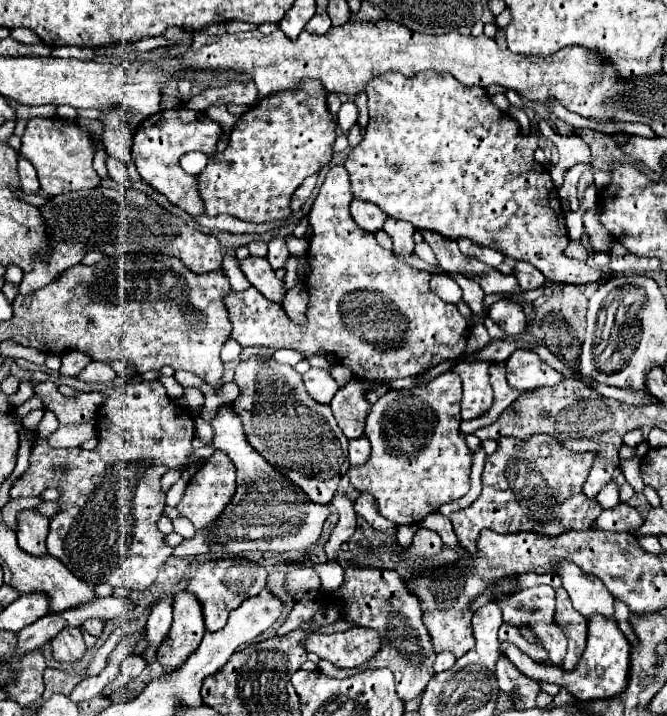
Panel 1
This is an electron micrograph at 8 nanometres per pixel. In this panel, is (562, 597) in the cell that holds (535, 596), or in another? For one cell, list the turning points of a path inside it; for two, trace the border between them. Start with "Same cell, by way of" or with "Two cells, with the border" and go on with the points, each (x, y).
Two cells, with the border (555, 590), (555, 620), (556, 623), (564, 630), (564, 633), (566, 634), (568, 640), (566, 658), (564, 659), (564, 662), (561, 664), (560, 667)

